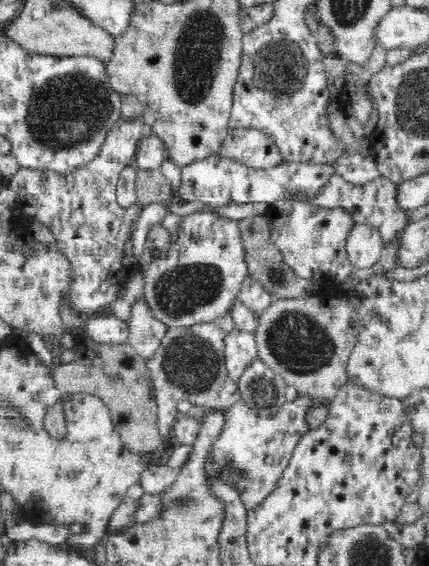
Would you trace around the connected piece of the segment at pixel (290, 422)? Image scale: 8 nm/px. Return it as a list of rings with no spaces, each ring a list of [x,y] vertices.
[[[298,397],[277,408],[274,418],[265,418],[245,405],[240,398],[229,408],[224,429],[206,457],[206,472],[209,477],[226,482],[234,488],[246,508],[260,503],[260,500],[270,493],[269,489],[277,477],[282,475],[283,467],[288,463],[296,442],[308,430],[302,414],[309,401],[310,397]]]

